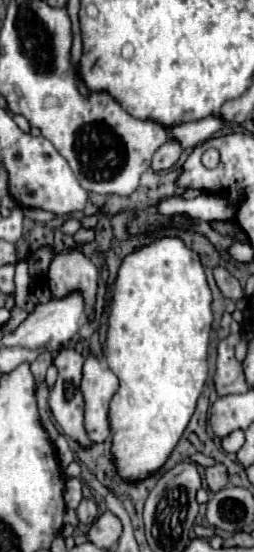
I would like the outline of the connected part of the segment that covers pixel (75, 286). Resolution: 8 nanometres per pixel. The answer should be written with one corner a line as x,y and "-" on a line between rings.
67,248
63,252
57,252
47,272
53,298
61,298
73,290
81,290
87,304
85,312
89,318
93,318
97,278
97,266
79,248

